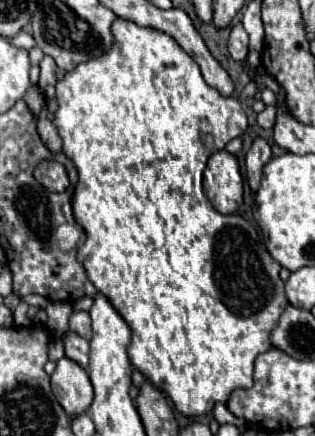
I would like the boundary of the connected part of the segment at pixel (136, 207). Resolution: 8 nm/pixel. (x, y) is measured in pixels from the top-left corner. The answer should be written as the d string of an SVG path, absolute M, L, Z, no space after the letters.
M117 18L111 24L113 32L113 44L111 50L99 58L87 60L77 64L71 72L65 72L61 80L55 84L55 98L57 98L57 110L55 110L55 128L63 140L63 152L69 160L73 160L79 182L73 192L73 218L77 224L85 230L85 244L79 248L77 259L87 272L87 278L93 282L93 286L99 290L99 294L107 296L107 300L113 304L113 308L121 314L121 318L131 328L131 344L129 344L129 358L133 366L143 372L145 378L149 378L155 386L165 390L179 412L185 416L201 416L213 410L215 402L227 402L227 396L235 388L251 388L253 384L253 362L259 354L267 352L271 348L271 330L277 326L279 316L283 314L287 306L283 280L279 278L281 266L273 260L273 256L267 252L265 244L259 240L259 234L251 222L247 222L239 214L219 214L207 196L203 194L201 178L203 170L207 166L207 160L213 152L223 150L225 144L237 136L241 136L247 128L247 116L241 108L241 102L233 96L225 98L219 94L219 90L211 88L197 66L197 62L165 32L137 26L131 20Z

